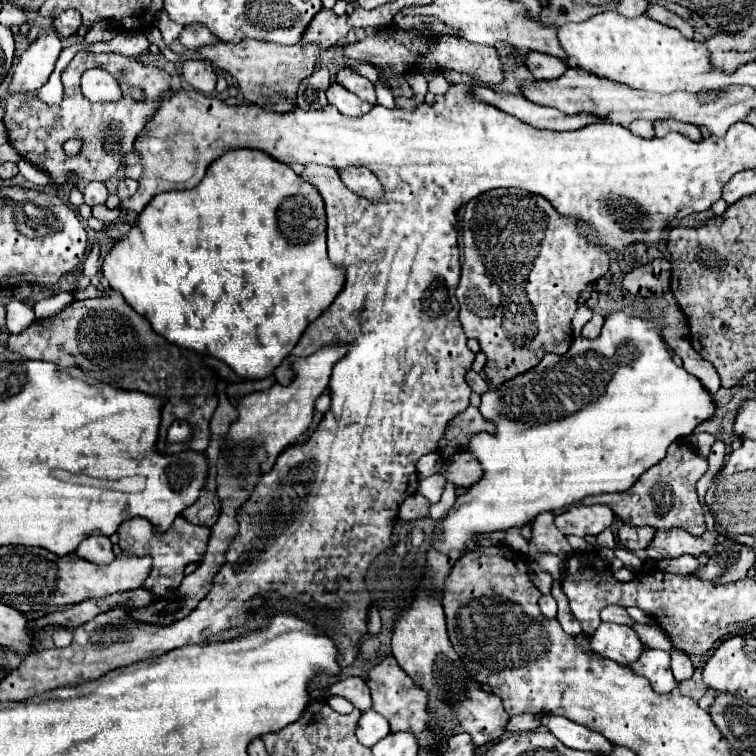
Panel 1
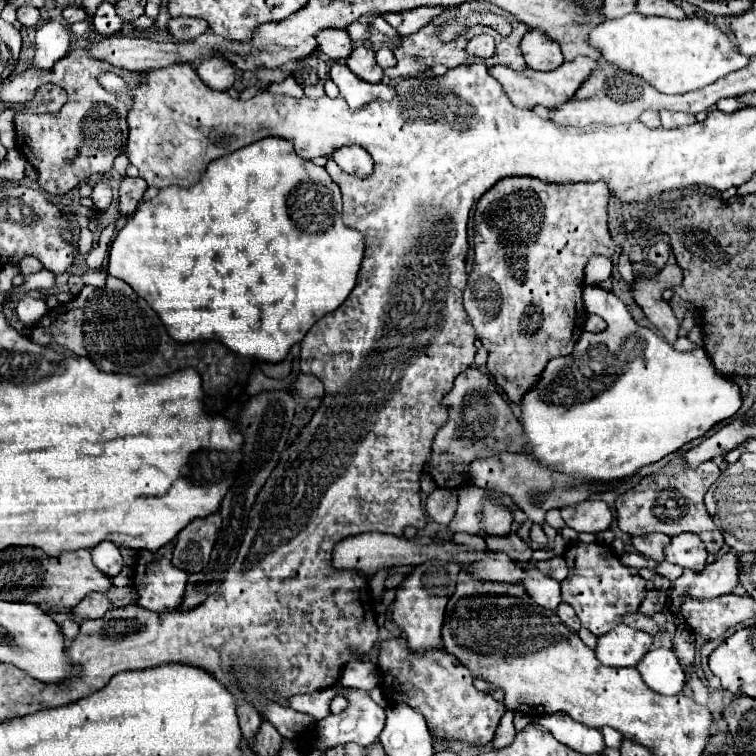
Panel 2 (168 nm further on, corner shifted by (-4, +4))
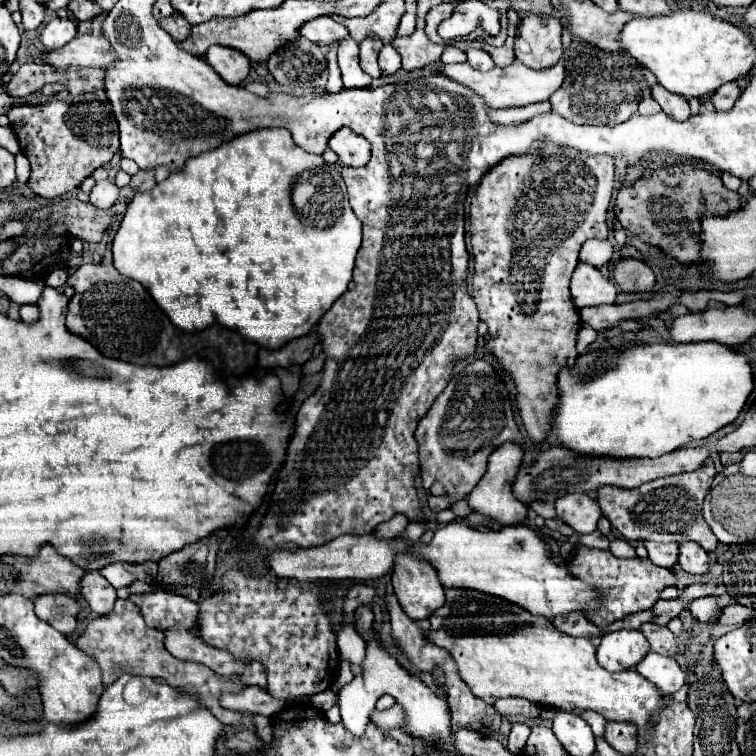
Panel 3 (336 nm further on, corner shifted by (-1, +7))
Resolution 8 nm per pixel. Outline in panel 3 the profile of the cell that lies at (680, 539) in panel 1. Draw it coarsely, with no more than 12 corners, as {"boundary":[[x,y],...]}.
{"boundary":[[679,545],[679,565],[689,575],[709,571],[709,555],[701,545]]}

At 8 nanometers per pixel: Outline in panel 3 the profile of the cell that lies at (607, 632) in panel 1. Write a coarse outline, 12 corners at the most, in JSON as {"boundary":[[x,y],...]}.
{"boundary":[[641,631],[601,637],[597,661],[611,673],[635,667],[649,653]]}

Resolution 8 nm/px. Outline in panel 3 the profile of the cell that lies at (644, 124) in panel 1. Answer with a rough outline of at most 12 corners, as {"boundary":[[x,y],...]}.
{"boundary":[[653,97],[639,103],[641,115],[655,115],[661,111]]}

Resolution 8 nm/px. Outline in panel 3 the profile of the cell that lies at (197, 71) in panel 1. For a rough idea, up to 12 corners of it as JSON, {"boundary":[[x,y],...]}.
{"boundary":[[211,45],[205,61],[231,85],[251,71],[233,47]]}

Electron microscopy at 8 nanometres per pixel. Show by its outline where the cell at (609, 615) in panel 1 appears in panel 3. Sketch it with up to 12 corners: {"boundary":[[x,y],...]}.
{"boundary":[[643,623],[651,651],[667,657],[679,653],[679,643],[667,627]]}

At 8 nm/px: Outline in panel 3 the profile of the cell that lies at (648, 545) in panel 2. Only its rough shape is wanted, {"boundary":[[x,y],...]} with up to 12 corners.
{"boundary":[[645,541],[649,559],[665,569],[677,565],[679,545]]}

